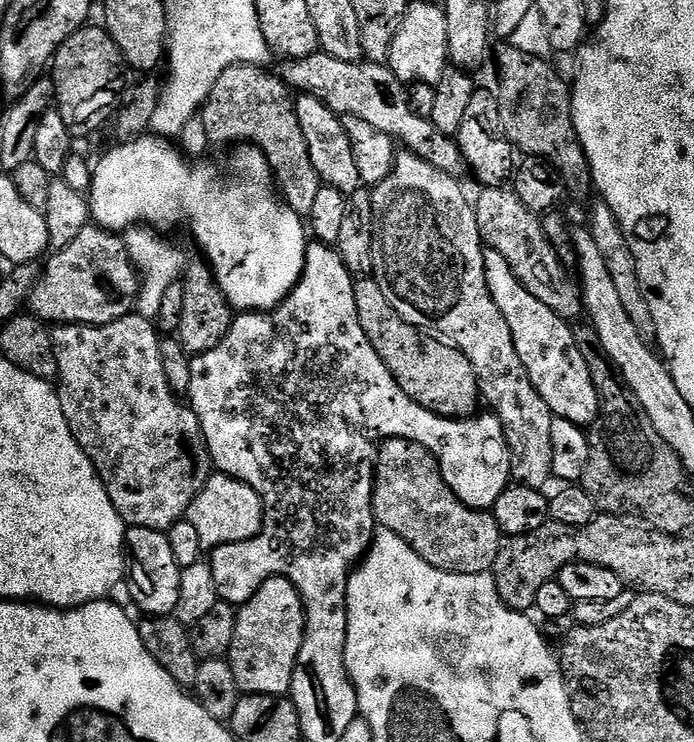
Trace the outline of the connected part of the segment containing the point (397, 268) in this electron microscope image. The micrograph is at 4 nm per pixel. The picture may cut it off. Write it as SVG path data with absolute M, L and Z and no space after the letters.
M401 151L396 158L392 173L384 181L371 189L374 206L374 266L372 276L382 286L382 294L390 301L390 306L406 322L416 328L431 332L454 345L474 366L474 374L480 383L480 395L489 404L491 411L504 427L506 442L512 455L512 480L531 488L543 489L547 480L553 479L554 445L550 443L550 426L554 419L550 406L542 402L542 394L534 390L518 350L514 350L514 338L502 310L486 286L484 269L484 249L480 239L478 218L473 201L468 200L461 181L455 176L435 168L415 152Z

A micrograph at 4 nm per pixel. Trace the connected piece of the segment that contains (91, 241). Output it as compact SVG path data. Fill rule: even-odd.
M90 222L70 246L53 251L47 260L30 301L31 315L45 324L112 326L133 315L142 276L127 253L123 235Z

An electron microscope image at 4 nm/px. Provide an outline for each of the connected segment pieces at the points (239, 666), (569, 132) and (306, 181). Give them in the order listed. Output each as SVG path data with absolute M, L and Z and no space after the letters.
M275 576L254 593L249 600L239 605L234 626L234 642L226 657L229 666L238 678L241 693L253 696L288 696L292 691L292 679L300 651L304 645L304 603L294 586L284 576Z
M505 46L500 53L495 53L494 64L500 67L500 88L498 87L498 99L500 101L500 113L502 114L502 126L506 126L506 134L510 138L510 142L519 150L525 157L540 156L542 159L547 160L548 163L553 164L556 167L556 173L562 178L564 183L564 191L569 197L573 196L576 200L584 200L588 195L593 195L594 185L592 182L592 167L590 162L586 158L586 150L582 146L582 142L578 138L576 133L576 127L574 126L574 118L572 117L572 90L569 81L564 81L554 69L551 68L549 61L542 57L536 57L534 54L523 53L522 50L513 48L511 46Z
M238 64L227 69L209 95L200 121L214 144L232 146L245 142L260 147L272 165L274 180L283 199L301 218L308 218L322 186L320 175L310 160L306 138L302 138L302 126L298 126L295 101L289 89L279 75L271 76L266 71L250 64Z

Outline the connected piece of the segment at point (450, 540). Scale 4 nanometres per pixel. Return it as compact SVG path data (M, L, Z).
M394 438L380 445L372 505L377 525L398 534L438 570L458 574L491 573L496 567L502 533L491 511L463 504L440 473L440 463L413 440Z

